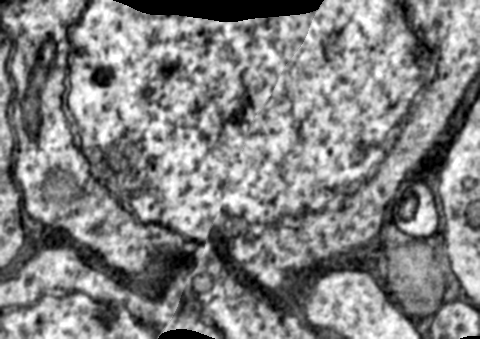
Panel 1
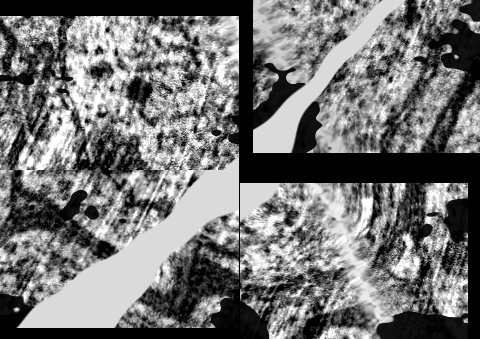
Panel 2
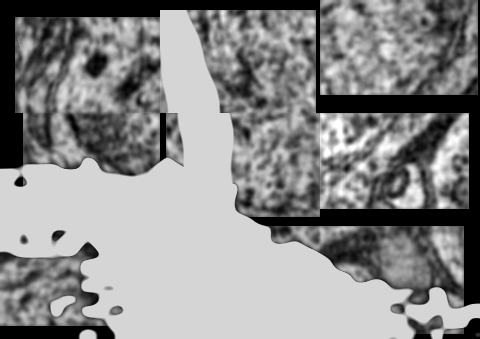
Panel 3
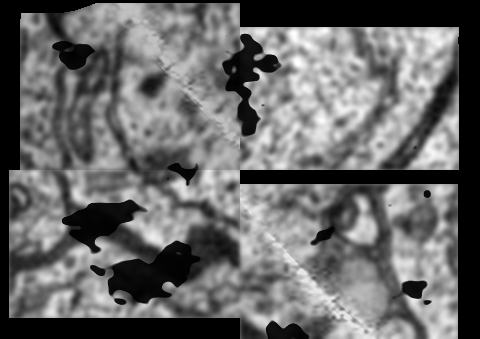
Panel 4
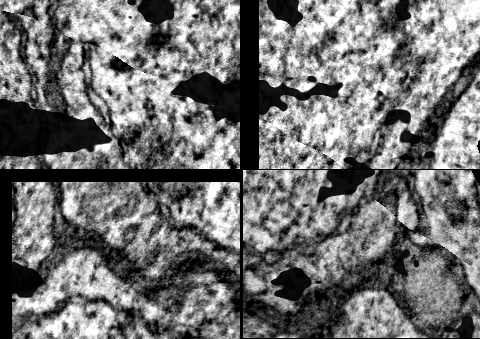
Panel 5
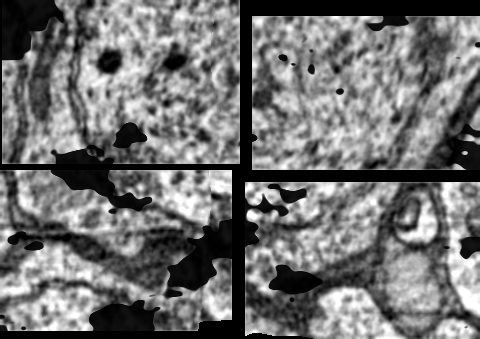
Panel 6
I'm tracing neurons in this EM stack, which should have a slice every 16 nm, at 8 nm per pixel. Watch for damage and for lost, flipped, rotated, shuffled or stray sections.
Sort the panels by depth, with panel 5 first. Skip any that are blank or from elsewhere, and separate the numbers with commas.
5, 6, 1, 3, 4, 2

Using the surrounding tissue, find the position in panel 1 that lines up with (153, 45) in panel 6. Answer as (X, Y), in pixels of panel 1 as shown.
(144, 56)

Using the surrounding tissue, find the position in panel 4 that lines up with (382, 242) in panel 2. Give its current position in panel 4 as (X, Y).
(327, 203)

